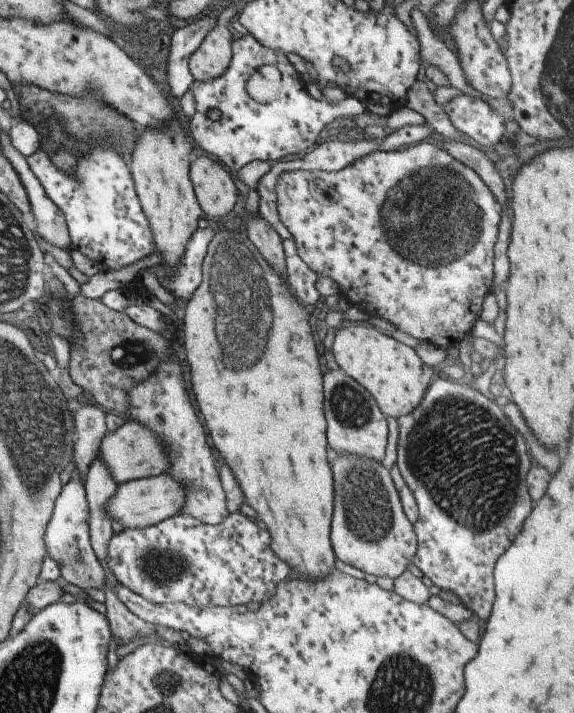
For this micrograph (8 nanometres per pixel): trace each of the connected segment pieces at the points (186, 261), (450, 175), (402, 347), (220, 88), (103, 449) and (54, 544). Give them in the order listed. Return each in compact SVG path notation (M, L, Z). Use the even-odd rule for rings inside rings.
M197 227L186 243L181 263L172 272L165 267L164 263L158 263L150 268L166 292L174 297L180 295L183 300L191 299L194 291L203 281L203 260L215 231L216 227Z
M418 143L395 151L376 151L339 171L318 169L288 171L277 178L275 191L278 216L292 235L300 258L317 275L330 276L338 282L340 295L345 295L352 306L357 306L370 315L386 318L402 332L444 349L458 347L460 342L470 335L475 320L480 318L484 298L492 292L494 278L492 256L494 256L494 244L498 240L498 224L502 220L503 212L494 193L486 186L481 176L445 151L442 144Z
M369 324L344 325L335 332L332 354L338 366L359 382L378 403L380 410L388 416L398 418L410 414L422 400L434 375L415 349L399 342L388 334L376 330Z
M236 35L233 55L228 70L213 81L194 80L189 90L195 96L196 112L190 119L190 134L194 142L212 156L218 158L228 172L235 174L252 161L271 162L290 154L304 152L312 148L324 126L342 116L358 116L367 113L366 104L356 97L347 96L343 102L329 104L326 100L314 99L306 89L306 83L279 50L262 46L252 35ZM274 64L280 71L282 86L277 103L257 103L248 93L246 81L260 66ZM216 108L222 113L220 120L214 122L206 112Z
M127 421L116 432L107 432L101 440L98 454L118 484L134 479L157 477L166 473L171 466L171 460L161 438L138 421Z
M74 460L71 464L72 466L69 467L71 478L61 488L60 494L55 500L44 540L47 554L59 564L61 576L68 584L79 586L84 591L88 588L98 590L107 584L107 576L93 549L89 535L89 504L85 495L85 485L83 485L79 470L74 467Z

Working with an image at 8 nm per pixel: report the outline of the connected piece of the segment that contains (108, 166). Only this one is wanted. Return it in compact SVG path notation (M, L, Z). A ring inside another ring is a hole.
M98 141L77 158L77 165L69 171L59 169L52 162L42 142L40 148L27 157L45 193L64 213L73 249L92 256L102 269L126 268L155 251L153 232L135 193L127 159L118 149L101 147Z

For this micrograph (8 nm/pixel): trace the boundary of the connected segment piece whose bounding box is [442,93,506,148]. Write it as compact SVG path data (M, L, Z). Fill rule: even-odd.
M466 93L454 97L444 106L451 123L482 146L497 148L505 143L502 114L490 110L487 103Z

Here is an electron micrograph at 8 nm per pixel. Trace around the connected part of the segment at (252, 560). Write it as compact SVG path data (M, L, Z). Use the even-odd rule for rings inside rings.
M184 513L146 528L126 527L109 538L105 563L118 583L148 602L181 602L196 608L265 603L274 598L278 583L291 571L291 566L272 552L266 528L236 513L217 525Z

